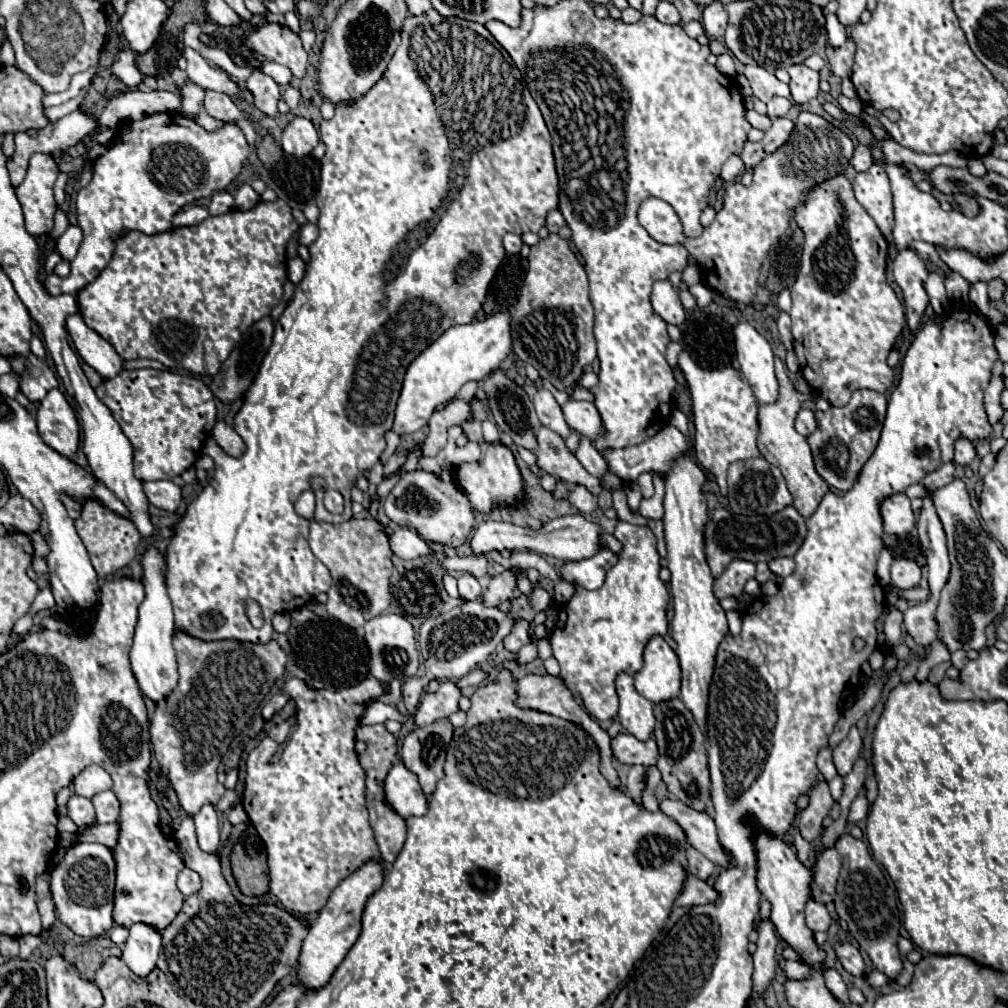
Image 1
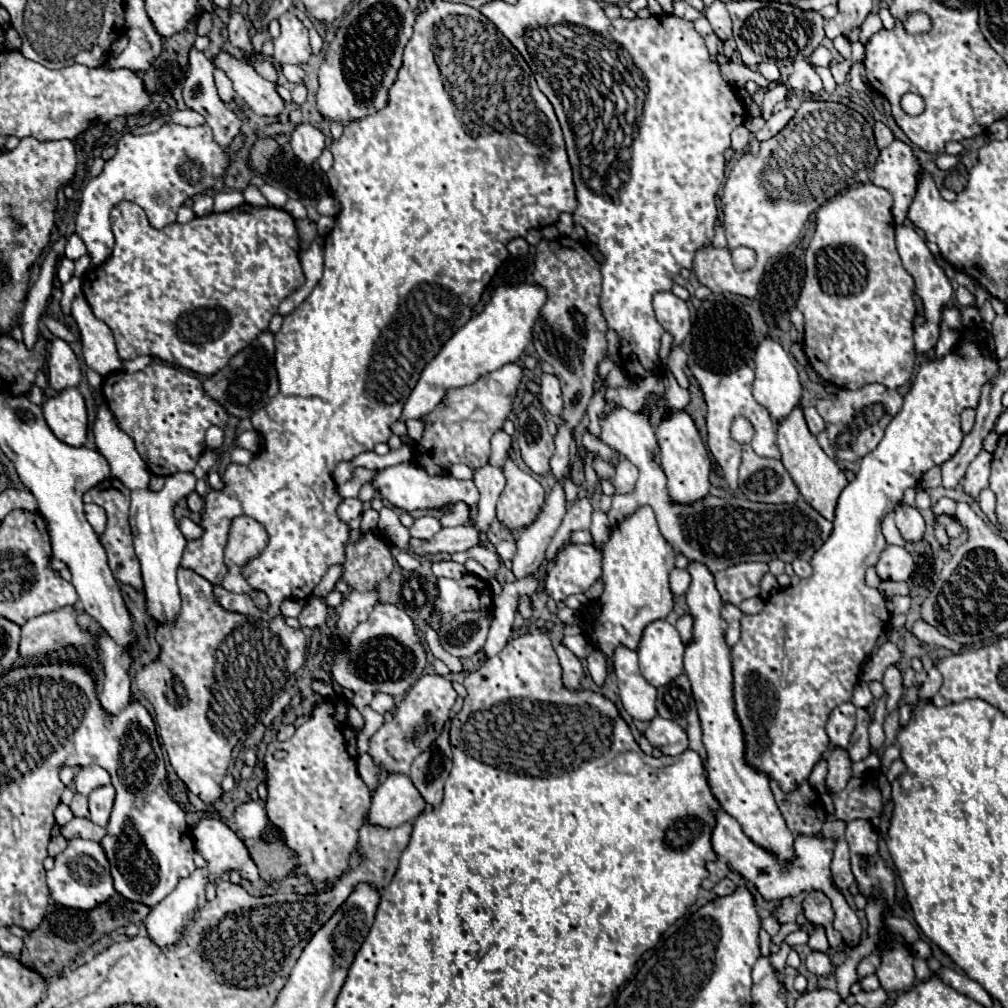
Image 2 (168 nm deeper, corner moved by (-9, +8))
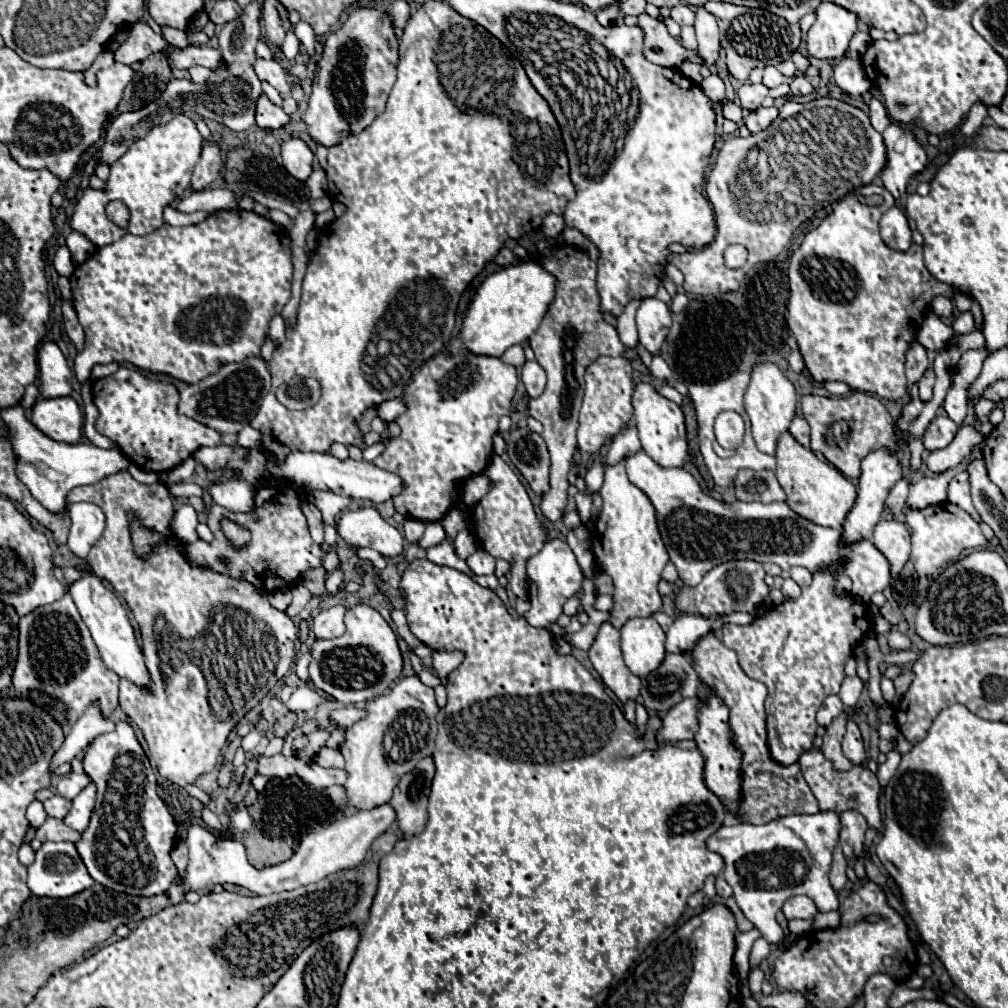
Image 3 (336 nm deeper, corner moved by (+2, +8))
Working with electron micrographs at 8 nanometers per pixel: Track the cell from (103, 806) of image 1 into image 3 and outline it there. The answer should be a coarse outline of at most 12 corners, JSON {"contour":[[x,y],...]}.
{"contour":[[89,782],[71,804],[63,822],[75,832],[89,826],[95,784]]}

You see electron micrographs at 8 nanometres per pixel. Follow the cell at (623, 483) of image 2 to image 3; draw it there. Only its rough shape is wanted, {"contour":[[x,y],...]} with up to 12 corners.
{"contour":[[605,468],[593,554],[613,578],[609,622],[661,610],[669,556],[651,500]]}

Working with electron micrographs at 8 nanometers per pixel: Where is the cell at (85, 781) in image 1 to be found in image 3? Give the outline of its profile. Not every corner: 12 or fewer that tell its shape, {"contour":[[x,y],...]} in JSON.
{"contour":[[67,774],[57,794],[73,800],[89,784],[87,774]]}

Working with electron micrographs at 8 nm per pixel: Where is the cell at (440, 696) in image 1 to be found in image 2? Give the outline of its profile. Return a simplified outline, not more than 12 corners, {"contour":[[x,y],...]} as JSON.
{"contour":[[422,676],[370,740],[374,762],[410,772],[446,724],[452,682]]}

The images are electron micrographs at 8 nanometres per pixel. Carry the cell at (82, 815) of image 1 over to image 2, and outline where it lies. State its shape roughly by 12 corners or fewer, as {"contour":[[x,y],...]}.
{"contour":[[76,792],[70,808],[74,816],[88,816],[88,798]]}

